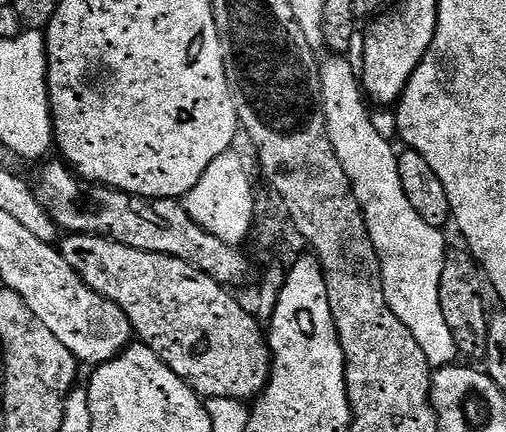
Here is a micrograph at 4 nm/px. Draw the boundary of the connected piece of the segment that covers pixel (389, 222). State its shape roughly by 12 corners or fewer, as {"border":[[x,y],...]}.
{"border":[[320,67],[328,139],[378,252],[387,306],[434,368],[446,253],[402,192],[398,120],[358,70]]}

